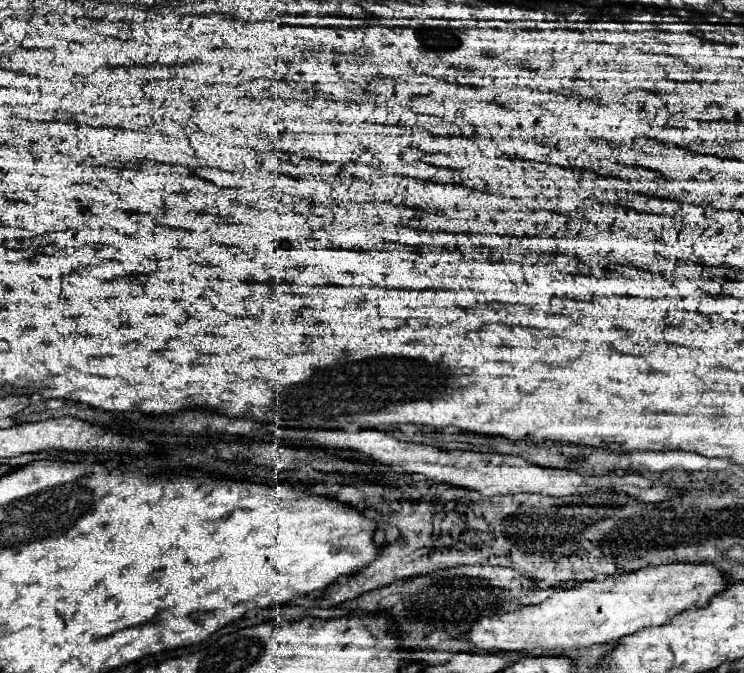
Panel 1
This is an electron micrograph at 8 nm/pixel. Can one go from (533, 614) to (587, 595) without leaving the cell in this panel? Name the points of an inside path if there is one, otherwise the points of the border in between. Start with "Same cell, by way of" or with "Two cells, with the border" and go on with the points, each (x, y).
Same cell, by way of (560, 604)

